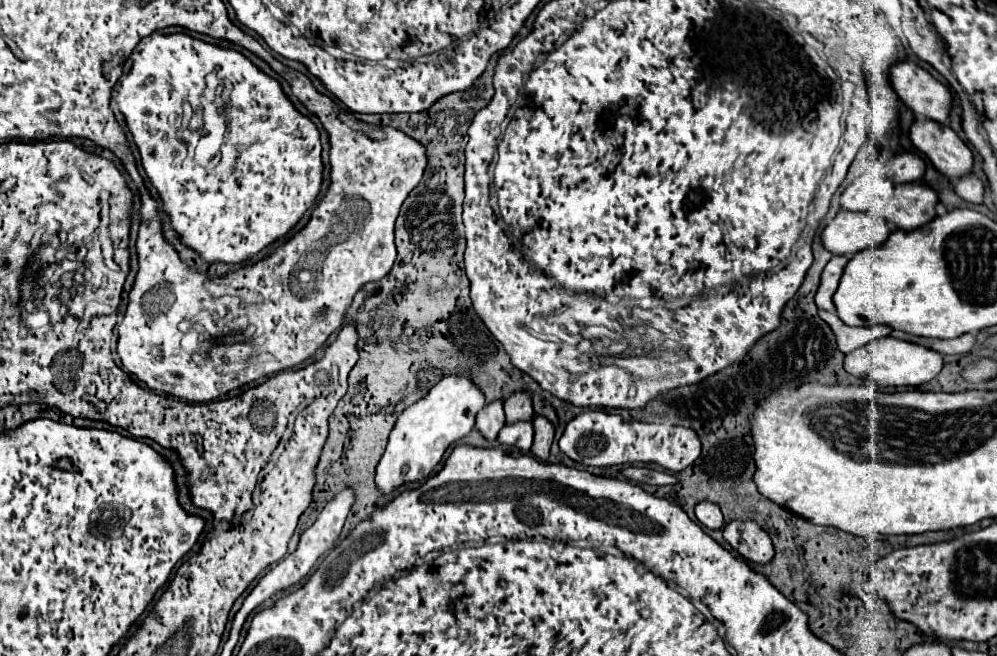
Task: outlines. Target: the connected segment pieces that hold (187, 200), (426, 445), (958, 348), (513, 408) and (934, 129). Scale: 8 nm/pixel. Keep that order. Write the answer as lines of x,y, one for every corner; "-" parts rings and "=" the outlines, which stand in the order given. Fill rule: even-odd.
185,33
175,35
149,35
145,37
135,53
129,59
131,71
123,73
123,77
117,83
117,105
121,113
125,115
129,129
133,133
133,141
139,147
141,163
159,191
159,197
163,201
163,211
171,217
171,223
175,231
181,235
181,241
195,249
205,261
217,263
241,263
247,257
253,257
279,237
287,235
287,231
301,219
301,215
313,205
319,187
321,187
321,143
319,143
319,131
311,123
311,119
297,113
293,103
285,97
281,91
281,85
259,71
247,57
243,57
239,51
233,49
221,49
215,45
209,45
205,41
193,39
-
209,73
217,73
221,79
231,81
233,91
233,115
229,117
229,129
227,139
223,145
223,159
219,165
211,171
199,167
195,163
195,147
199,139
205,135
203,129
203,105
201,95
205,89
205,77
-
183,103
189,103
193,107
193,117
187,123
197,123
197,129
183,127
-
241,207
249,207
251,213
263,213
265,223
259,233
249,233
253,223
251,219
241,221
=
447,375
443,377
421,401
413,403
411,407
407,407
399,417
397,423
389,435
389,443
387,449
377,465
377,475
375,475
375,483
383,493
391,493
395,487
403,485
403,483
411,483
411,481
423,481
429,477
429,473
435,469
435,465
441,461
445,449
457,441
463,439
475,425
475,415
479,413
479,409
485,405
485,395
479,393
477,385
463,377
463,375
=
909,335
907,341
923,345
927,349
933,349
941,355
965,355
965,353
971,351
975,337
973,335
961,335
961,337
955,337
955,339
923,339
923,337
=
515,391
505,399
505,415
507,423
527,421
533,417
533,403
525,391
=
931,119
925,121
913,121
911,129
909,129
909,139
911,143
929,157
929,161
937,167
937,171
941,171
943,175
947,175
949,179
961,179
965,177
971,167
973,167
973,153
971,149
957,137
957,133
949,127
949,125
941,125
941,123
933,123

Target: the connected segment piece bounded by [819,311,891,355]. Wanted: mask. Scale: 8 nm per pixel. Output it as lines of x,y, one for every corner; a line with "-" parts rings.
819,311
819,317
823,317
823,321
831,327
833,335
835,335
835,341
837,341
837,347
839,351
843,351
845,355
855,351
857,347
863,347
865,343
871,343
873,337
879,333
881,329
881,337
885,337
885,329
887,329
887,335
891,333
891,327
847,327
845,323
841,323
835,313
827,313
827,311

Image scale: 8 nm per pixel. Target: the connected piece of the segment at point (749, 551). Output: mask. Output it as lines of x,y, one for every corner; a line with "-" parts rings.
729,521
723,527
725,541
747,561
753,563
769,563
773,559
773,545
769,535
751,521

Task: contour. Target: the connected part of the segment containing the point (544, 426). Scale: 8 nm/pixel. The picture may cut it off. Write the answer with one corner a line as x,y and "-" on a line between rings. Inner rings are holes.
535,415
533,425
535,425
535,441
533,441
531,451
537,459
547,459
553,437
555,437
555,427
543,415

